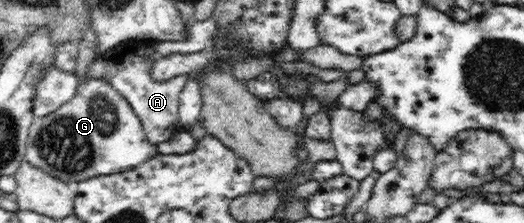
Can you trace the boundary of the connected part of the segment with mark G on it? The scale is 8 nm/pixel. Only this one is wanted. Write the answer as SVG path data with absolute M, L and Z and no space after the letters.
M97 78L84 79L80 80L76 94L66 104L50 115L35 118L29 128L25 161L74 186L94 176L133 169L154 158L158 154L157 145L152 144L147 137L133 108L113 89L112 84Z

